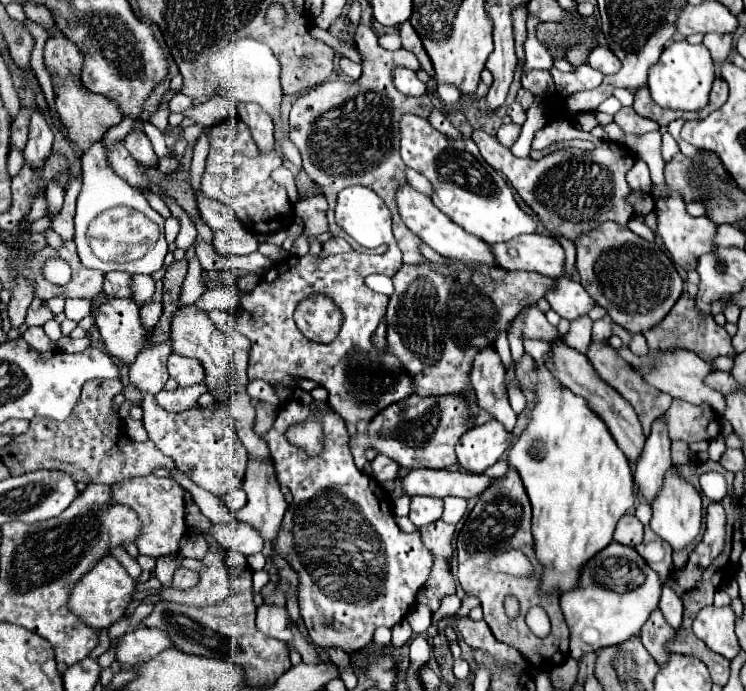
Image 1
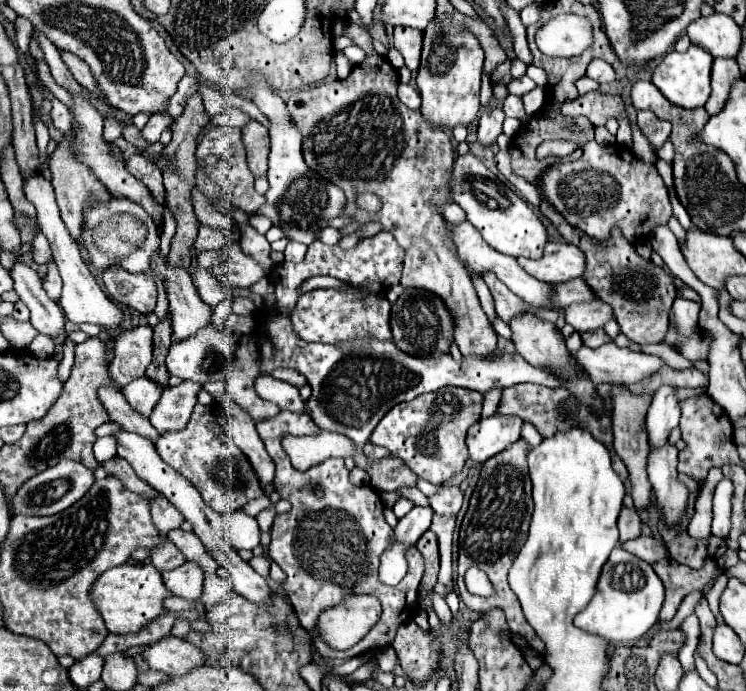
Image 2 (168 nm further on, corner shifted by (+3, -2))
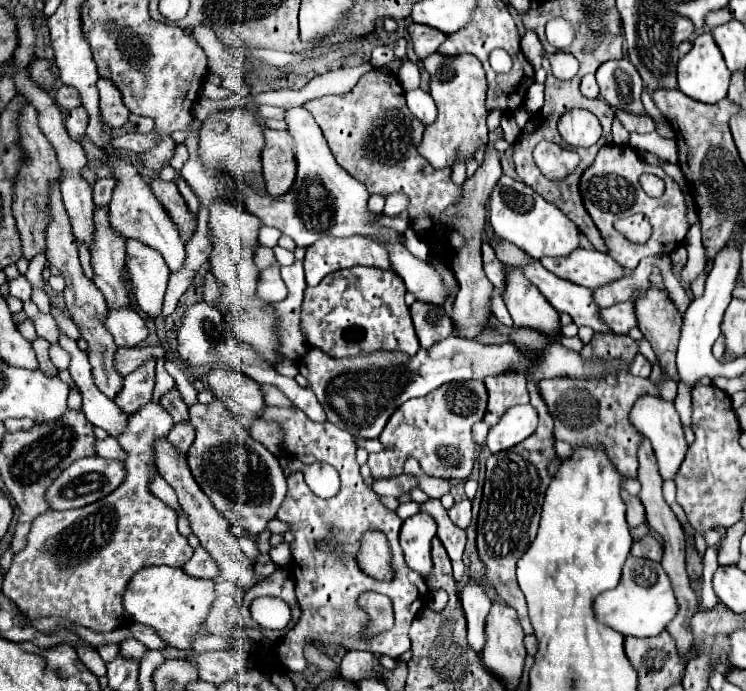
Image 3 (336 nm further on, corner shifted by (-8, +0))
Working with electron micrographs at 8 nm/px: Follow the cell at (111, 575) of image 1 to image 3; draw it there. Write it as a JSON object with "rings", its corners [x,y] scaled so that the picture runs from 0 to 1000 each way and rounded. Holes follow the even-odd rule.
{"rings":[[[231,819],[188,822],[188,828],[174,836],[166,854],[166,883],[177,891],[177,897],[204,909],[225,935],[239,941],[255,941],[257,926],[268,918],[276,918],[271,903],[287,868],[290,854],[284,839],[249,834],[244,822]]]}

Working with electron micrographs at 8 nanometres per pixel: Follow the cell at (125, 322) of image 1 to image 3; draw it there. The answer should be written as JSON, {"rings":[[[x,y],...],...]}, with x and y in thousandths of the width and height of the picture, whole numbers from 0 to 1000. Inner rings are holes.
{"rings":[[[206,518],[196,521],[188,533],[182,533],[166,547],[166,562],[161,573],[155,576],[155,582],[161,585],[161,590],[166,590],[166,596],[172,596],[172,602],[182,596],[188,585],[196,585],[204,576],[206,550],[209,550],[209,521]]]}

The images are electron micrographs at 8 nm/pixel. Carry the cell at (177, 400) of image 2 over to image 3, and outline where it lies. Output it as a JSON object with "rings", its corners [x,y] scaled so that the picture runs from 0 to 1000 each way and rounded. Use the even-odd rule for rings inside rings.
{"rings":[[[249,608],[247,614],[241,611],[241,614],[233,614],[231,616],[231,622],[228,622],[228,628],[225,628],[225,637],[231,637],[231,643],[236,643],[236,648],[241,648],[241,654],[252,654],[252,648],[255,648],[255,643],[257,643],[257,637],[260,637],[260,616],[257,616],[257,611],[255,608]]]}

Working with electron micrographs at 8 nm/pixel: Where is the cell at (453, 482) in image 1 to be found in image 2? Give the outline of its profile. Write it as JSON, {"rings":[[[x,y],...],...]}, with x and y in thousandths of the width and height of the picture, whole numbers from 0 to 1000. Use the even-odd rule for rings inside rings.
{"rings":[[[594,700],[591,703],[591,715],[575,721],[578,726],[578,735],[591,744],[591,747],[610,747],[618,735],[618,726],[621,726],[621,712],[615,709],[615,703],[599,703]]]}

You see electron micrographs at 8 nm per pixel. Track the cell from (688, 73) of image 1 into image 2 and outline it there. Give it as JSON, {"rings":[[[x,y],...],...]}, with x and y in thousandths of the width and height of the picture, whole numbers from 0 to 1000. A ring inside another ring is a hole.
{"rings":[[[926,64],[918,75],[905,75],[902,72],[902,75],[891,78],[886,93],[875,104],[873,119],[886,130],[886,136],[897,148],[902,148],[913,156],[937,156],[937,153],[945,153],[945,148],[953,136],[953,122],[950,122],[953,96],[956,96],[956,81],[948,72]]]}

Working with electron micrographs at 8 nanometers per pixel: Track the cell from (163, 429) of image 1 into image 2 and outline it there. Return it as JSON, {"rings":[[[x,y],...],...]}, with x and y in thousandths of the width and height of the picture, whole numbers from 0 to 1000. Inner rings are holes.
{"rings":[[[264,585],[248,622],[216,628],[210,637],[210,654],[227,674],[232,674],[232,680],[269,709],[269,718],[280,726],[280,732],[286,732],[286,738],[307,747],[350,718],[350,698],[345,698],[339,674],[334,674],[334,666],[315,645],[312,634],[307,634],[307,622],[302,622],[302,616],[302,599],[294,585]]]}

